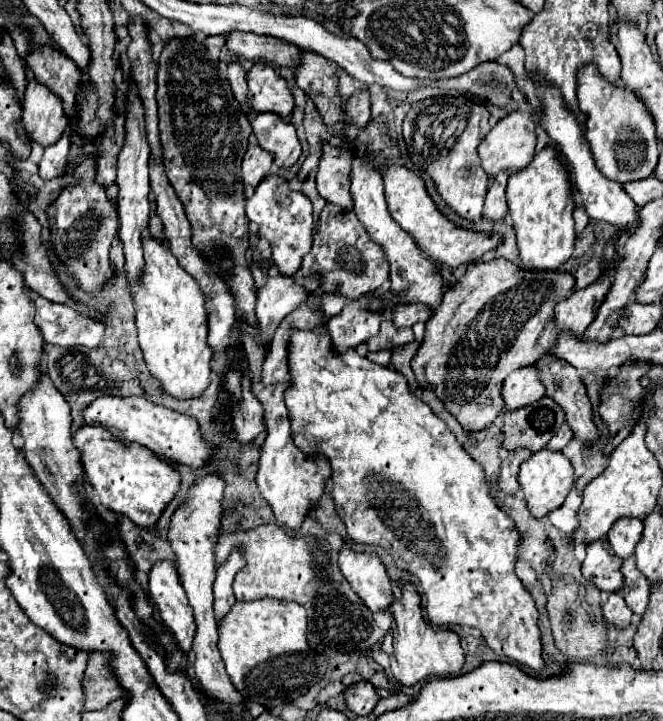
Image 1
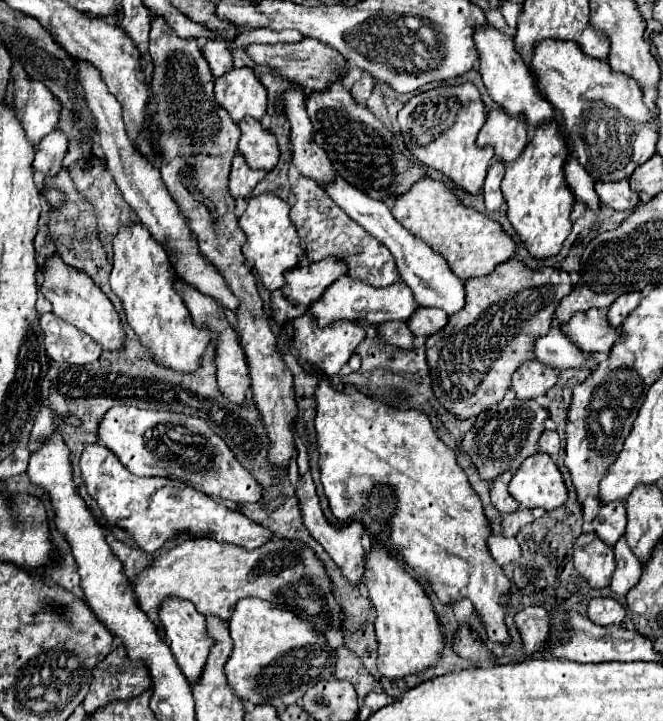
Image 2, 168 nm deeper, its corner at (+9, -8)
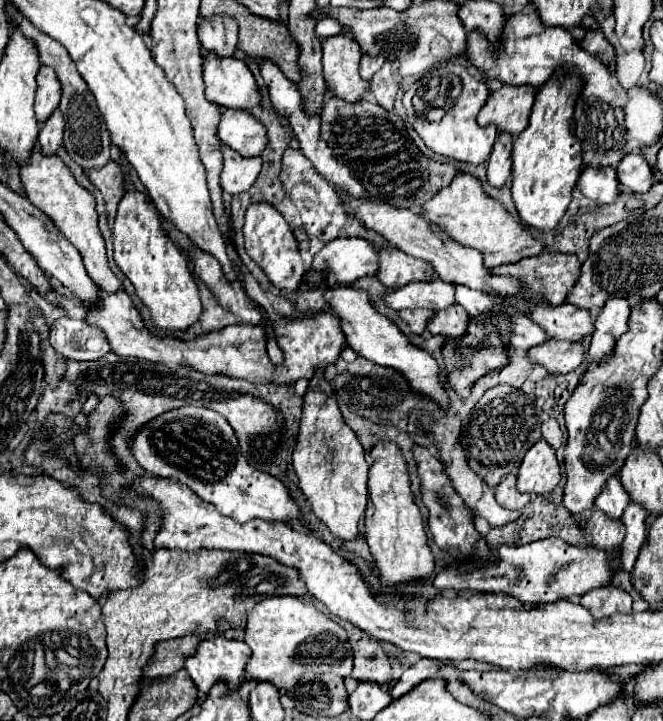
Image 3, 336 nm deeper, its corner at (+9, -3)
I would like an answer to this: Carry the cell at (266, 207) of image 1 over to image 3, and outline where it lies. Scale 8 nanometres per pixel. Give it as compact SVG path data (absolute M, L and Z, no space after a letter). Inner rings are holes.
M254 202L246 210L244 218L244 246L248 256L264 270L272 286L276 286L282 292L294 292L304 276L304 264L300 258L298 240L284 220L284 216L270 204L270 202Z

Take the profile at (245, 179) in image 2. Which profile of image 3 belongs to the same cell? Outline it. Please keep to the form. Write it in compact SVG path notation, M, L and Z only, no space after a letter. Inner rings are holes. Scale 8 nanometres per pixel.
M224 146L222 154L224 154L224 168L220 174L222 190L232 196L246 192L260 174L262 158L260 156L244 158L244 156L236 154L230 146Z

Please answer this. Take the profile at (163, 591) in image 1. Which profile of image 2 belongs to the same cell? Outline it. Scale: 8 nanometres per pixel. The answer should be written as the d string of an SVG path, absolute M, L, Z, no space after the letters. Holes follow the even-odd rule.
M168 599L168 603L164 603L164 607L160 609L160 621L162 621L164 633L168 637L168 647L170 647L172 655L176 657L186 679L194 685L202 677L202 671L204 671L204 665L208 659L208 651L214 645L212 637L206 631L206 617L200 615L192 607L192 603L176 603L176 599Z

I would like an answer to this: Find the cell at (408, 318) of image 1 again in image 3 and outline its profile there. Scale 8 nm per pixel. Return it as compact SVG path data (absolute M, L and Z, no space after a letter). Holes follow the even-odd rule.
M452 304L444 310L434 312L434 316L428 320L428 330L432 334L444 334L444 336L460 336L466 332L466 324L468 324L468 312L458 306Z

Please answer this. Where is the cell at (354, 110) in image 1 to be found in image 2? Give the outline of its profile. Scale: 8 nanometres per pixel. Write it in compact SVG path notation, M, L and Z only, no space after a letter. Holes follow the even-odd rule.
M362 73L362 77L354 83L354 87L352 87L352 97L358 101L358 103L366 103L366 99L370 97L370 93L372 93L372 87L374 87L374 77L370 75L370 73Z

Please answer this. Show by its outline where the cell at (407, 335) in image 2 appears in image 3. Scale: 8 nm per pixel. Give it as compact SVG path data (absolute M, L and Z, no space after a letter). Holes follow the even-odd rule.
M416 308L416 310L400 310L398 312L400 320L404 320L410 326L412 334L416 334L416 336L420 336L426 330L426 322L428 322L428 318L432 314L434 314L432 310L422 310L422 308Z

